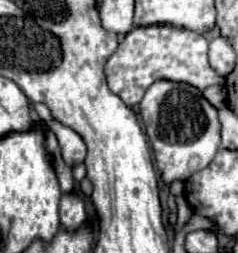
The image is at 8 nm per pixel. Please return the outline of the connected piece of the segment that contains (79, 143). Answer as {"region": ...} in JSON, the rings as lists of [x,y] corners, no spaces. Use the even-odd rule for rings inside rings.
{"region":[[[39,103],[35,109],[37,109],[37,113],[41,115],[41,119],[43,119],[43,121],[53,129],[53,133],[57,135],[63,161],[65,161],[69,167],[75,167],[75,165],[83,163],[83,161],[85,161],[85,153],[87,153],[87,147],[85,147],[83,139],[81,139],[73,129],[69,129],[69,127],[61,125],[59,121],[55,121],[55,119],[51,117],[49,109],[47,109],[43,103]]]}

